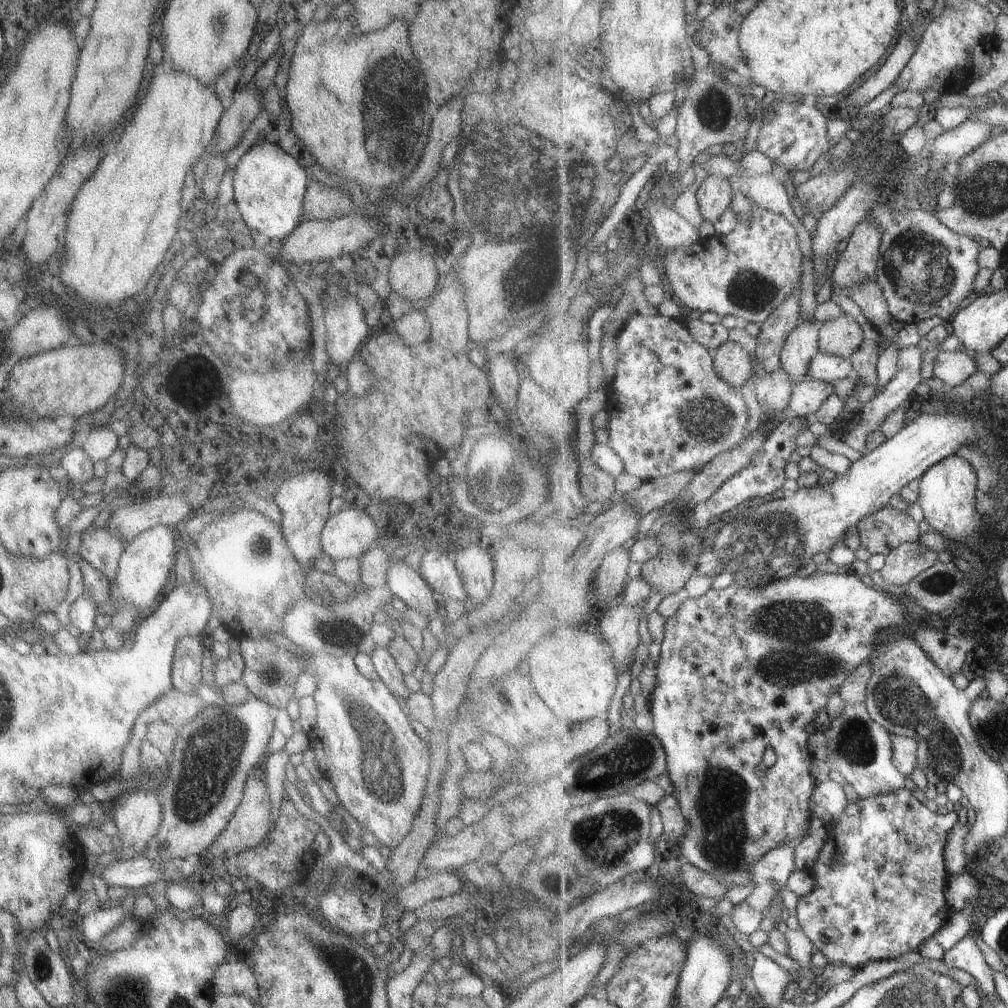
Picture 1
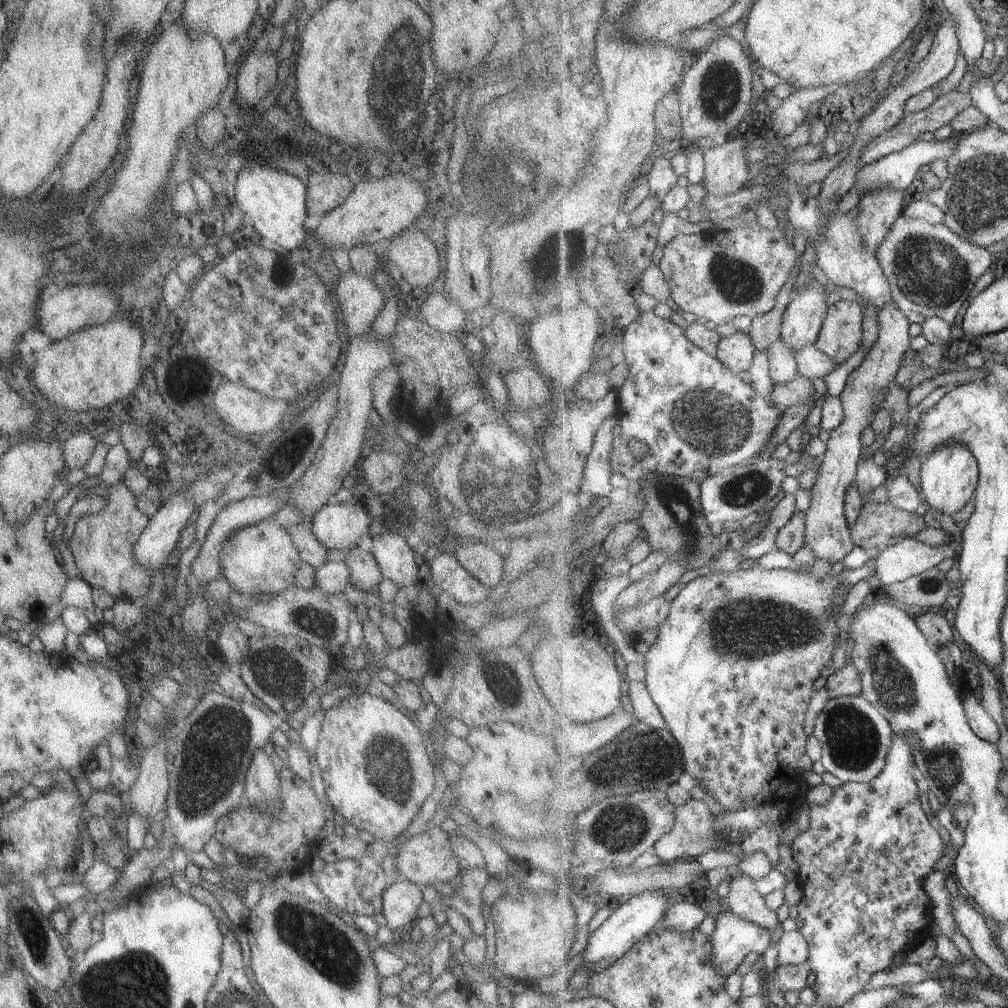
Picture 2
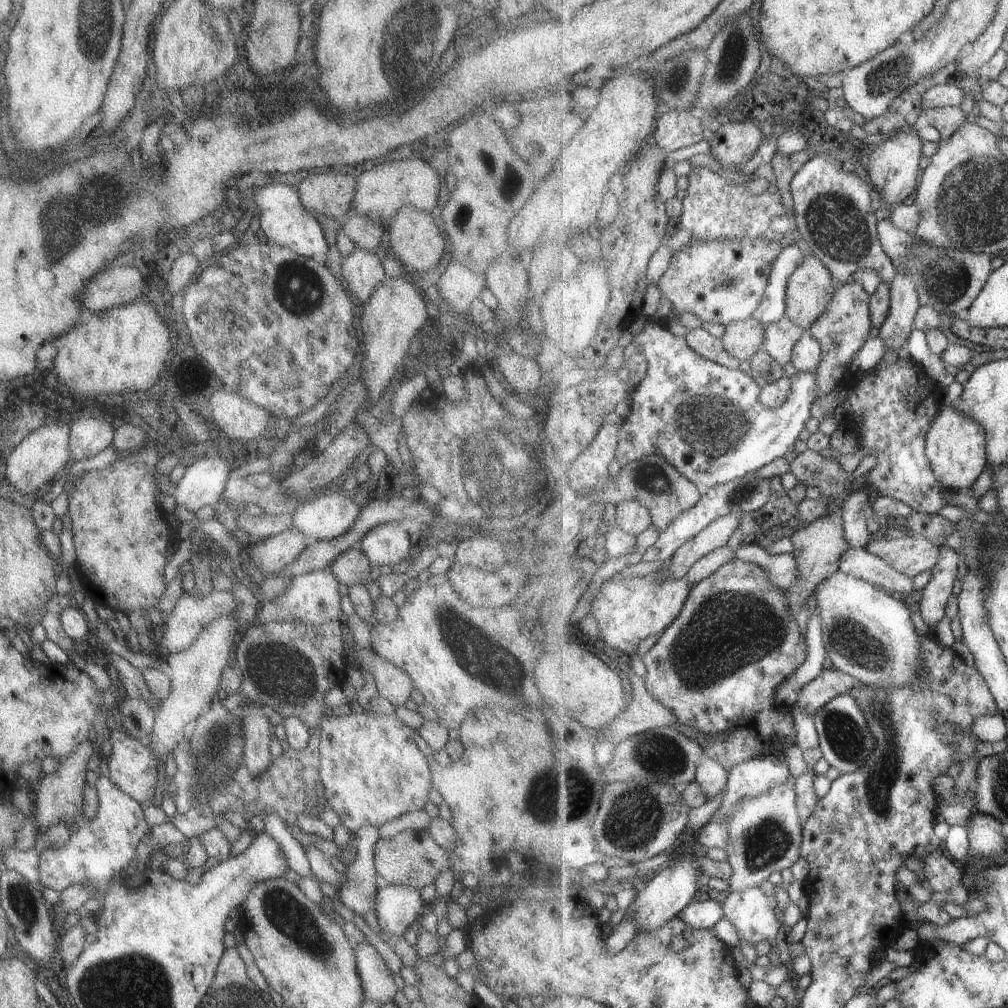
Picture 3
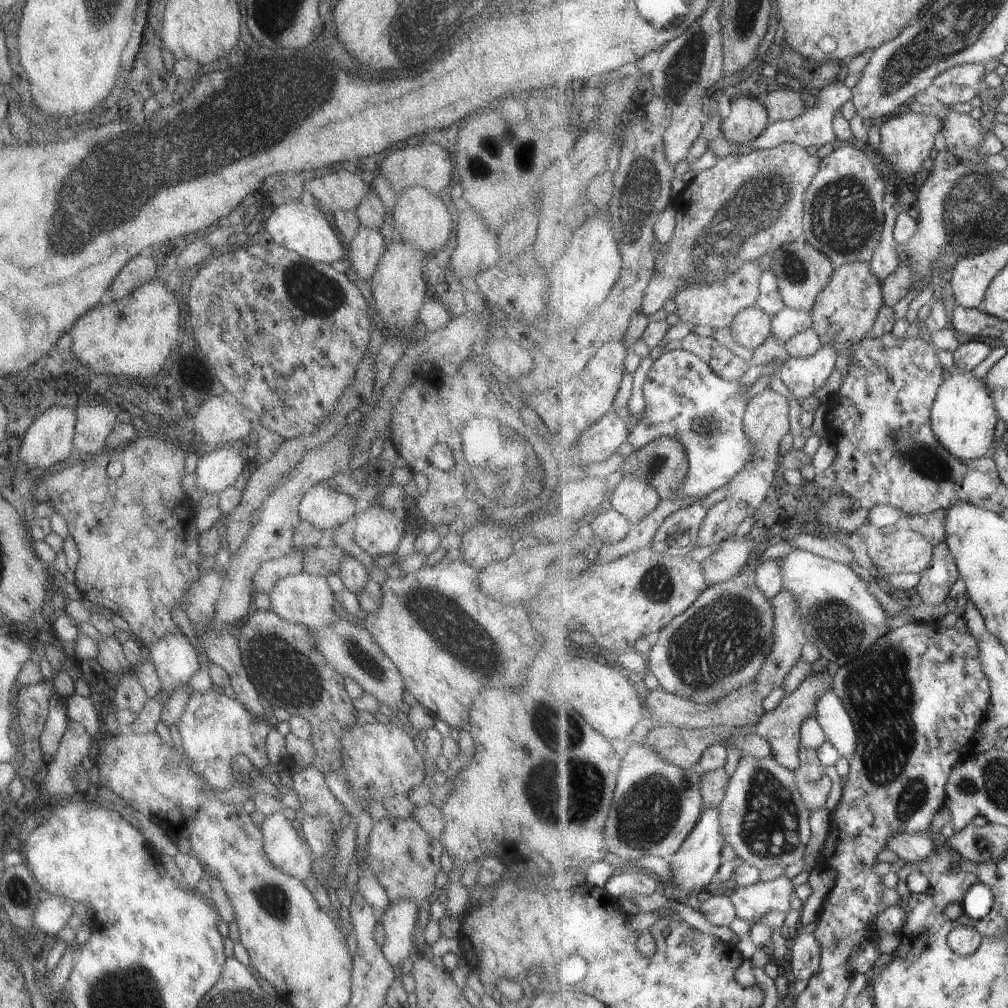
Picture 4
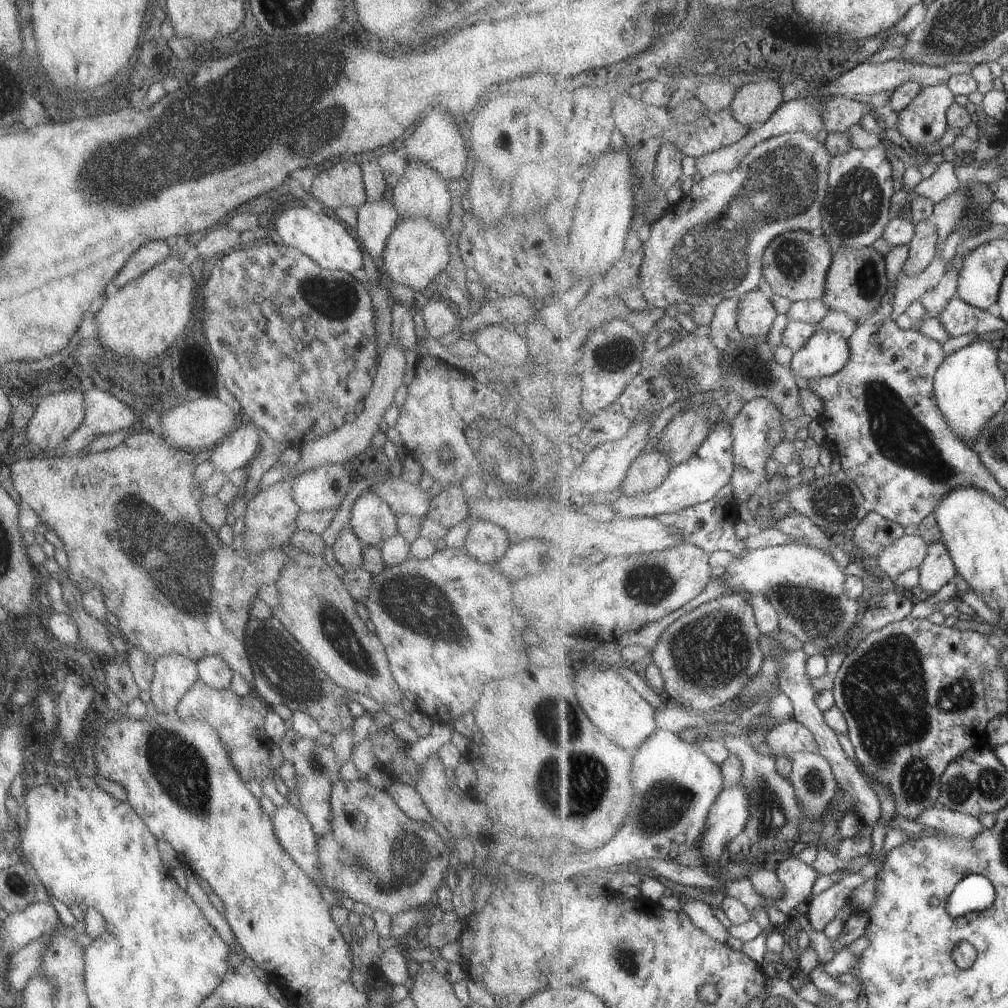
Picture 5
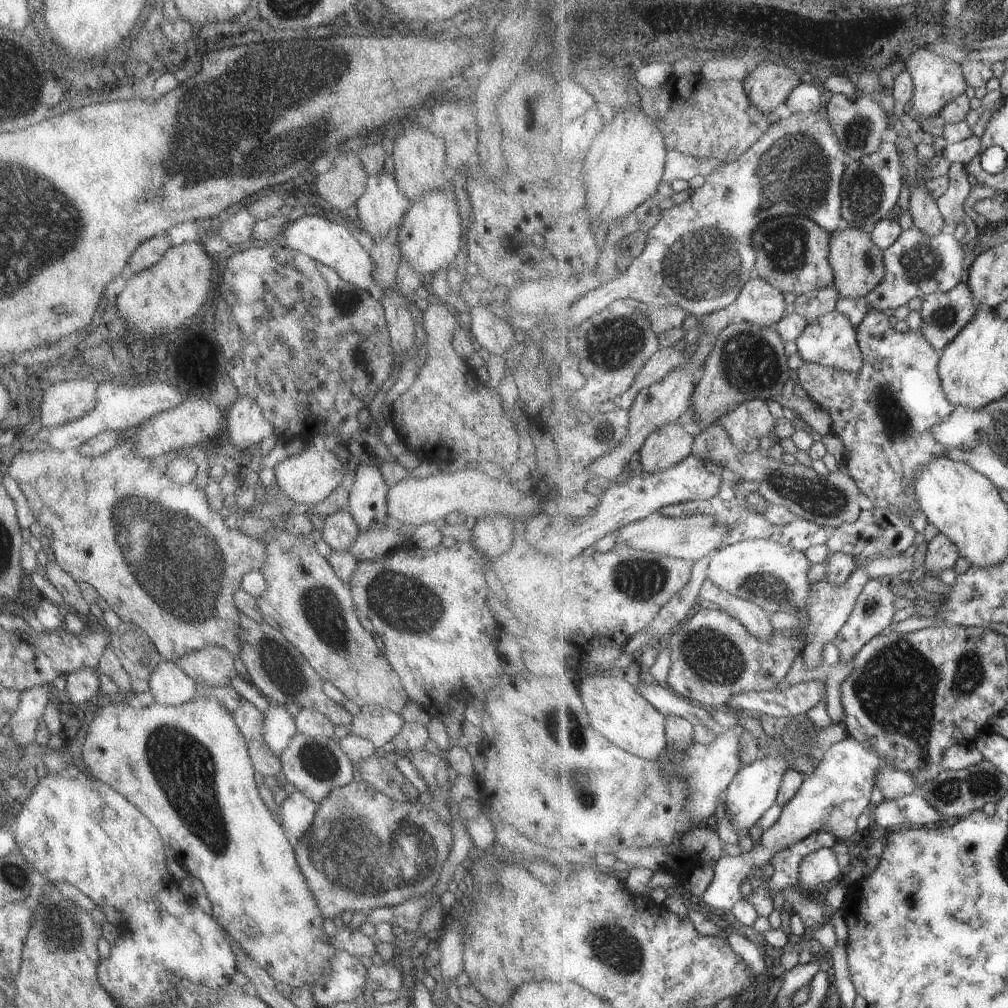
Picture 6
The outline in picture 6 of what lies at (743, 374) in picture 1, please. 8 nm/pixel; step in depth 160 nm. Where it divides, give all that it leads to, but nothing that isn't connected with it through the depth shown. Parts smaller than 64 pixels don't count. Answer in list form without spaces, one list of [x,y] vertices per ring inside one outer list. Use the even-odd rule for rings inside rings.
[[[758,275],[747,282],[735,302],[736,317],[761,328],[773,326],[787,315],[786,295]]]

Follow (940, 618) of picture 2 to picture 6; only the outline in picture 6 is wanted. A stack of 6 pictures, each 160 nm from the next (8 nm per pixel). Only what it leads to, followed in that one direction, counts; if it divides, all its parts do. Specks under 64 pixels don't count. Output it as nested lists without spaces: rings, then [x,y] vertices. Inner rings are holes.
[[[939,533],[927,544],[925,574],[937,576],[939,572],[953,568],[959,560],[960,552],[957,545],[943,533]]]

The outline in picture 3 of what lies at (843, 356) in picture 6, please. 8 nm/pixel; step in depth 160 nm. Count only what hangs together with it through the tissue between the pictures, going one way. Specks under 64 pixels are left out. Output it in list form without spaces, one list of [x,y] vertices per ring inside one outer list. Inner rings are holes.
[[[649,319],[644,329],[633,336],[631,343],[636,347],[636,352],[646,358],[647,371],[645,378],[632,392],[632,406],[620,426],[615,459],[621,467],[659,454],[706,492],[711,487],[728,484],[784,457],[801,436],[809,416],[812,416],[812,406],[819,392],[816,373],[799,371],[796,377],[791,377],[790,397],[785,404],[772,409],[758,401],[759,388],[753,376],[701,356],[689,346],[685,336],[675,336],[668,330],[665,322]]]

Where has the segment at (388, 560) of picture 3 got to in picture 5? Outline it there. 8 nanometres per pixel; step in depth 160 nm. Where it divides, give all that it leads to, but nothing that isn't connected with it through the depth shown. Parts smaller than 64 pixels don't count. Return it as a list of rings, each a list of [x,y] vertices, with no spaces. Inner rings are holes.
[[[371,488],[361,492],[361,496],[352,496],[350,502],[350,516],[348,518],[348,527],[351,532],[359,539],[359,542],[365,547],[378,547],[383,539],[389,538],[396,532],[396,516],[391,509],[376,494],[373,494]]]

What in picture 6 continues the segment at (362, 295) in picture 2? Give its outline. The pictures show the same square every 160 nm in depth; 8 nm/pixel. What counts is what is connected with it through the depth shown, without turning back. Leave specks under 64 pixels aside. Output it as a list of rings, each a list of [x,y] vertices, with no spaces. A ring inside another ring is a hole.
[[[381,168],[380,173],[366,178],[365,188],[353,206],[362,231],[377,240],[399,226],[410,204],[394,178]]]

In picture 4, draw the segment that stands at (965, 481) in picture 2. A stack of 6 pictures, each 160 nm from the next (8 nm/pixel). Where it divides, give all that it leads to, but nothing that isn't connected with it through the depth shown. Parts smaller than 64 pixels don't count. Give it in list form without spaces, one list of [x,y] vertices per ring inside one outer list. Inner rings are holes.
[[[954,370],[944,376],[943,384],[939,389],[938,396],[934,402],[934,408],[931,415],[931,426],[935,436],[941,444],[955,457],[968,463],[973,459],[985,457],[992,452],[993,442],[995,442],[995,428],[997,428],[998,414],[994,405],[990,387],[986,385],[985,380],[977,380],[973,372],[963,372]]]

